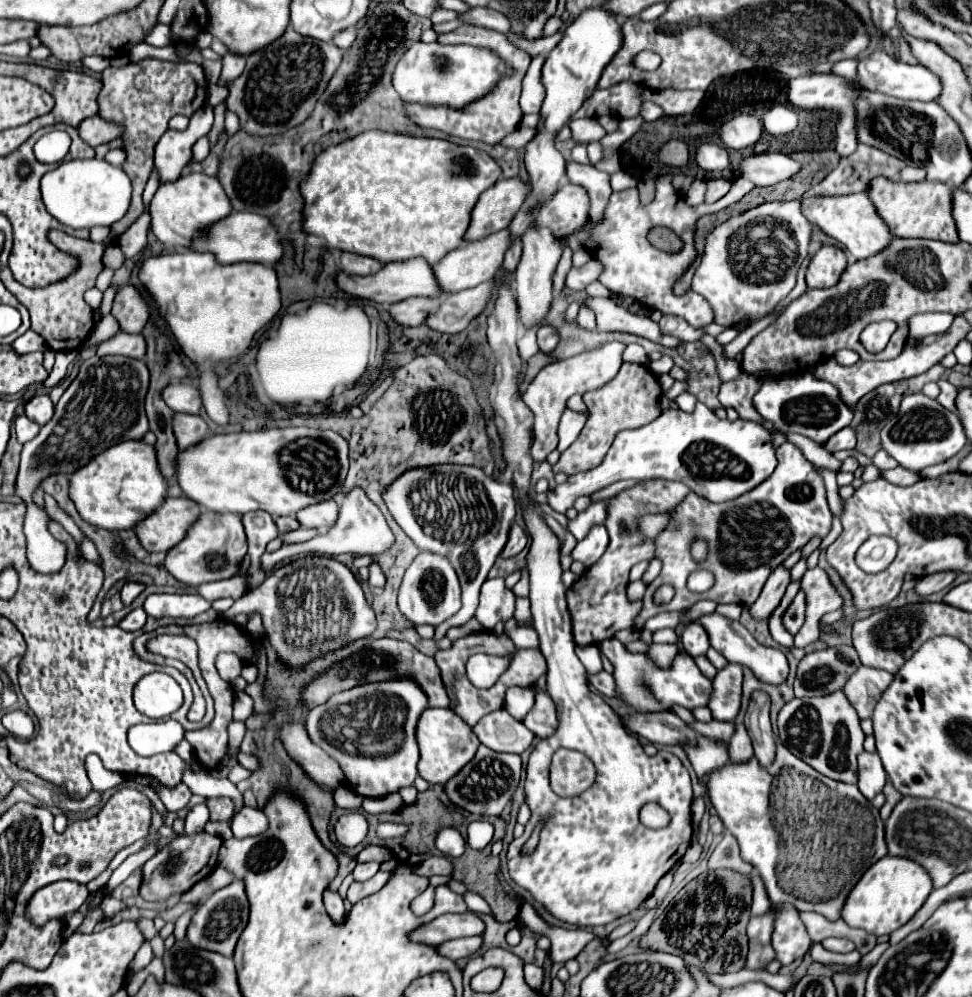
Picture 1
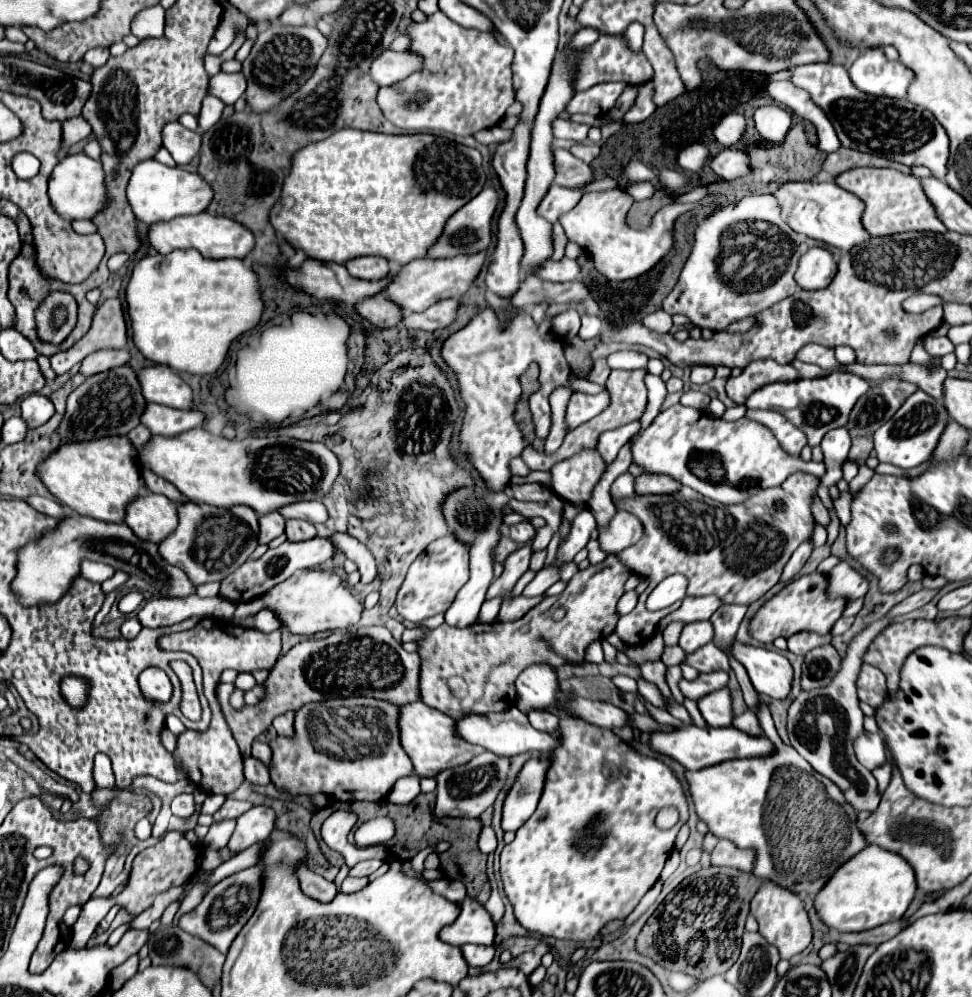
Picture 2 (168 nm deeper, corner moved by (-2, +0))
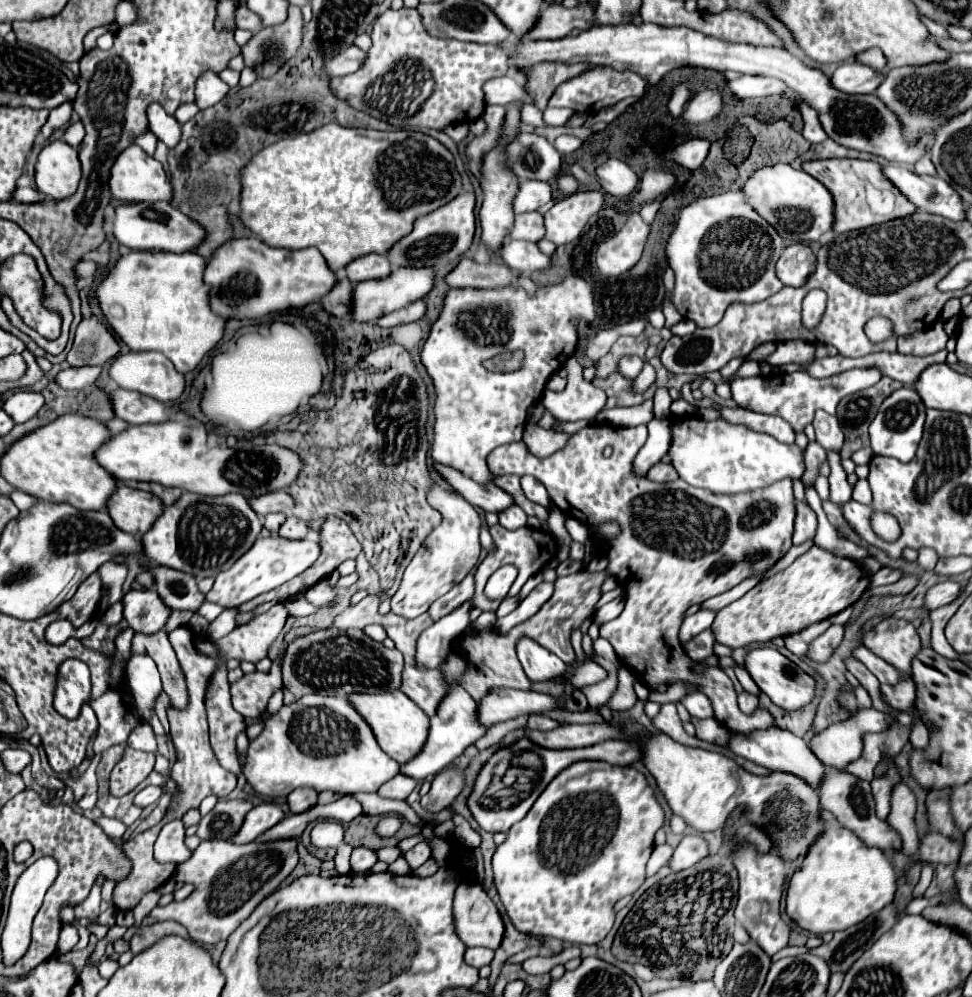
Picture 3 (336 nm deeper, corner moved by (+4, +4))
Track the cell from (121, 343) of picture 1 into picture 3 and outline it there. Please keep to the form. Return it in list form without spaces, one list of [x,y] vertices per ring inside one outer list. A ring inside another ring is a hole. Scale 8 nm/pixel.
[[[88,365],[88,367],[68,367],[64,371],[58,373],[56,377],[56,383],[68,391],[72,389],[84,389],[86,385],[92,385],[96,383],[98,379],[98,373],[102,371],[100,365]]]

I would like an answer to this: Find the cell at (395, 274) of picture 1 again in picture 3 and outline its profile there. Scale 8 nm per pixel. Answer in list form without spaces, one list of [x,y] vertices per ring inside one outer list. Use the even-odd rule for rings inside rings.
[[[254,235],[232,239],[226,247],[220,247],[208,261],[204,279],[212,287],[210,301],[214,311],[226,319],[256,319],[272,311],[304,307],[320,301],[338,283],[338,275],[330,271],[326,259],[316,247],[300,251],[274,249]]]

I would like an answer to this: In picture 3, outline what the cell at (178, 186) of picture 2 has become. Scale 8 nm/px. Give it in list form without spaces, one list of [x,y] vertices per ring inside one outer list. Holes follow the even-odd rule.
[[[130,145],[122,155],[118,155],[110,171],[110,191],[114,199],[124,203],[156,203],[156,201],[170,203],[174,197],[174,187],[162,163],[156,161],[154,157],[148,157],[138,145]]]

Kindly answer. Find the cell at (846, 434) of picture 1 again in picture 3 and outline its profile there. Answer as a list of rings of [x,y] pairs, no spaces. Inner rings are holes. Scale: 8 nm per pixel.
[[[818,413],[814,417],[814,429],[816,429],[816,439],[818,443],[826,449],[826,451],[836,451],[840,453],[842,445],[844,445],[844,433],[840,429],[840,423],[836,417],[832,415],[822,415]]]

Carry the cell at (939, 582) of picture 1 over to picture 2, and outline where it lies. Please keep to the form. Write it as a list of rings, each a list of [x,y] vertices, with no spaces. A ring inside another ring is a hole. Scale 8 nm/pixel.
[[[922,589],[922,591],[906,597],[898,605],[894,605],[882,619],[878,619],[876,623],[868,625],[858,635],[854,635],[852,641],[848,643],[840,671],[836,673],[832,683],[828,687],[822,687],[816,691],[802,691],[800,697],[790,705],[790,711],[788,711],[790,745],[812,765],[814,771],[818,771],[820,775],[824,775],[832,783],[836,783],[840,787],[840,791],[848,793],[850,797],[844,797],[844,799],[848,799],[848,803],[852,807],[856,807],[856,811],[874,813],[878,803],[880,803],[878,783],[876,783],[874,775],[858,763],[854,749],[852,749],[852,741],[864,731],[864,727],[862,727],[864,715],[858,707],[858,695],[856,695],[856,679],[858,679],[858,671],[864,663],[862,657],[864,657],[868,645],[874,641],[874,637],[878,633],[882,633],[894,617],[906,615],[914,609],[926,605],[934,595],[936,595],[934,589]]]

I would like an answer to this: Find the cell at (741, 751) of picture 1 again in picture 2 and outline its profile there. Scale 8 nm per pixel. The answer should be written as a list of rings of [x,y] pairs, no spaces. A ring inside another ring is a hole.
[[[746,709],[742,715],[738,715],[738,717],[734,717],[734,723],[732,723],[736,729],[744,729],[746,733],[750,733],[750,735],[760,735],[762,733],[762,727],[760,727],[760,723],[758,723],[758,719],[756,719],[756,713],[752,711],[752,709]]]

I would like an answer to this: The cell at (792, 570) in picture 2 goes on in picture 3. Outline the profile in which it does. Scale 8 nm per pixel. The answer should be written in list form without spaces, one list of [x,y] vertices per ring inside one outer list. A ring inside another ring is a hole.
[[[796,501],[796,527],[794,527],[794,545],[802,545],[804,541],[814,539],[816,533],[816,515],[806,505]]]

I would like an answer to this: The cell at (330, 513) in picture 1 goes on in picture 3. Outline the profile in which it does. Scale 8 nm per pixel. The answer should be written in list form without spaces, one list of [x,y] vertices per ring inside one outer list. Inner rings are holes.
[[[274,491],[270,495],[262,495],[258,499],[252,499],[250,501],[254,511],[264,517],[268,513],[290,513],[290,509],[294,509],[294,497],[290,493],[284,493],[284,491]]]

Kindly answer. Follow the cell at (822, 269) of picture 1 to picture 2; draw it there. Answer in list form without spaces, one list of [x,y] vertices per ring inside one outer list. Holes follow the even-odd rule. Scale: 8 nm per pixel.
[[[810,247],[798,261],[796,269],[796,283],[800,289],[816,291],[824,289],[836,275],[836,261],[832,259],[832,253],[822,247]]]

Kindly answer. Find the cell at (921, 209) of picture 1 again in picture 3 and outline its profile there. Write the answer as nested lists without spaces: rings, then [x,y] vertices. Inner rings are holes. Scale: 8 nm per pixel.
[[[826,159],[826,161],[806,161],[802,165],[806,173],[818,179],[834,195],[834,231],[848,233],[856,229],[866,229],[892,219],[902,219],[914,215],[918,209],[890,183],[882,173],[882,167],[874,161],[860,159]]]

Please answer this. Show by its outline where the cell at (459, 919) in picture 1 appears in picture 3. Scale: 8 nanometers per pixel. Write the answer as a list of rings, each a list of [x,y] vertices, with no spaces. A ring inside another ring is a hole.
[[[462,881],[454,897],[454,931],[466,947],[498,949],[504,933],[504,923],[476,881]]]

